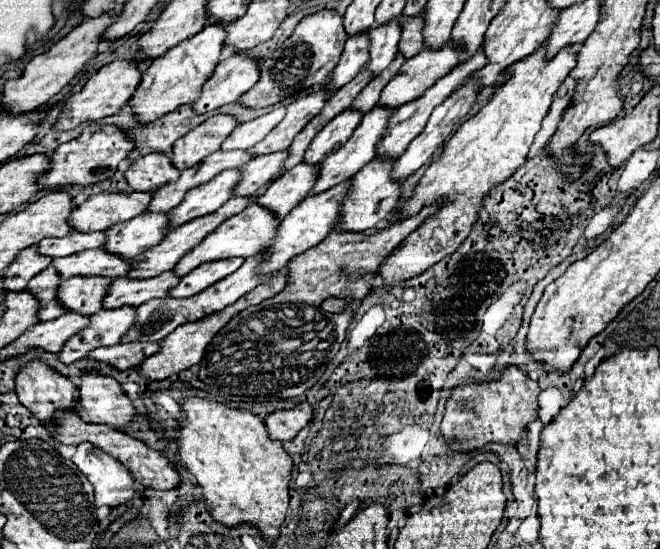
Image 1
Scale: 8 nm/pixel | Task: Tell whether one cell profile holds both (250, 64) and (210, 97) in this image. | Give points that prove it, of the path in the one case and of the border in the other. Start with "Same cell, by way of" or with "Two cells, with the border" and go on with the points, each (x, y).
Same cell, by way of (234, 73), (220, 91)

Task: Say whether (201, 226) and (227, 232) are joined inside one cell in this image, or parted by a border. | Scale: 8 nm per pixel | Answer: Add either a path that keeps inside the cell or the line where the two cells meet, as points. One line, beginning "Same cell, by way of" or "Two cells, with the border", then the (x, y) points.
Two cells, with the border (173, 270), (175, 264), (189, 250), (199, 245), (226, 219), (244, 211), (246, 207), (251, 205), (251, 202)

